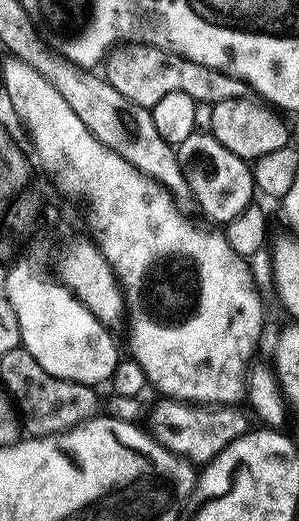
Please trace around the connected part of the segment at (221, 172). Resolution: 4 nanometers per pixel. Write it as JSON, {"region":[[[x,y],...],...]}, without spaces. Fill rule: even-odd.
{"region":[[[197,131],[185,139],[175,149],[175,158],[181,167],[181,175],[185,175],[185,183],[191,188],[193,201],[211,221],[226,223],[232,221],[241,211],[252,204],[256,196],[255,174],[252,166],[243,161],[229,147],[221,147],[210,131]]]}

